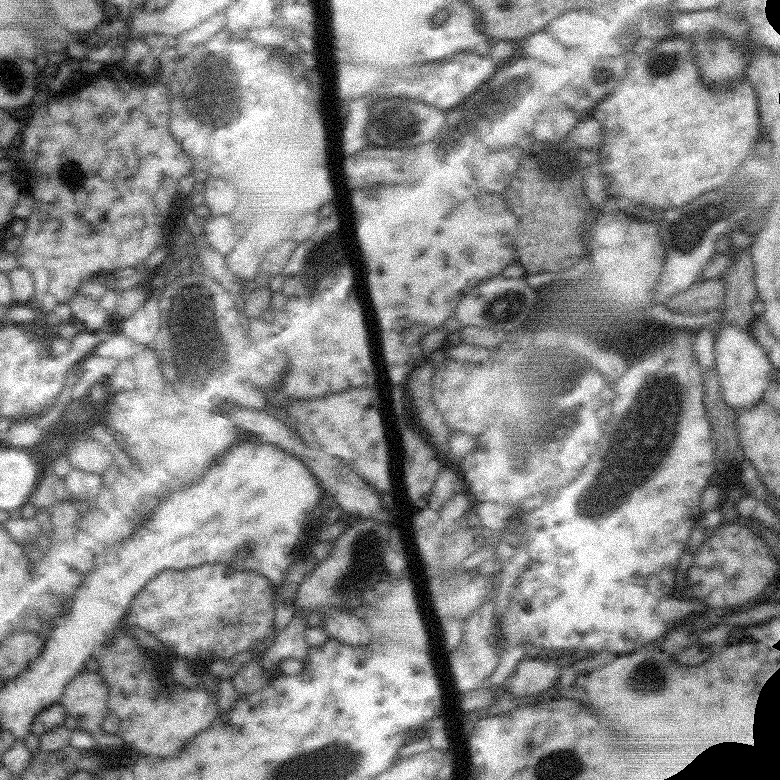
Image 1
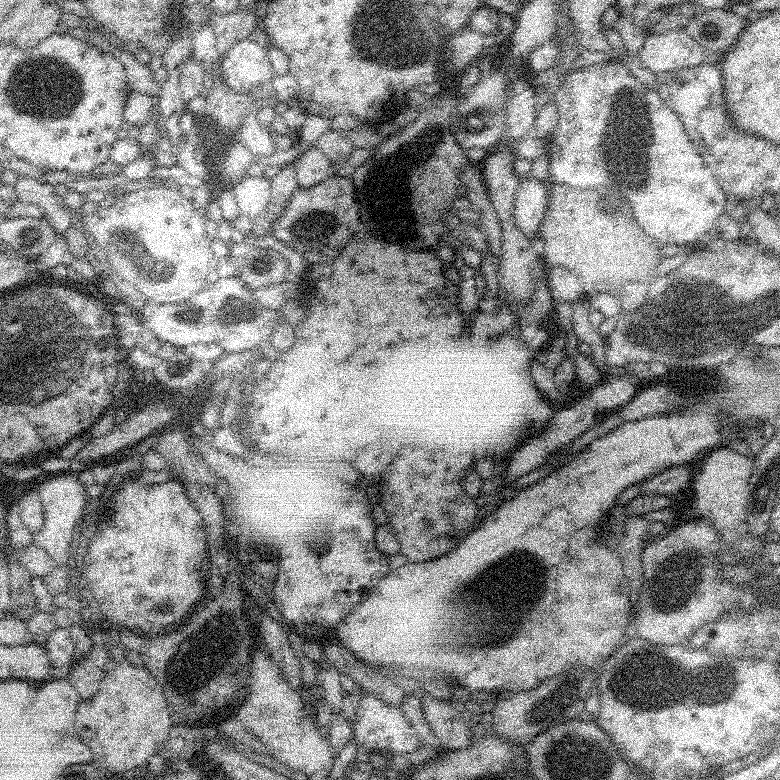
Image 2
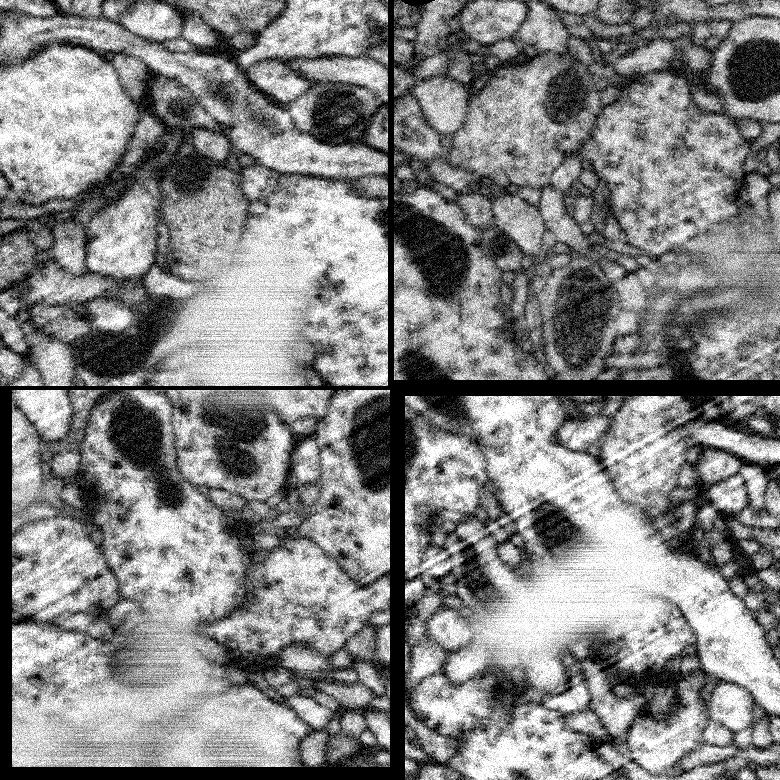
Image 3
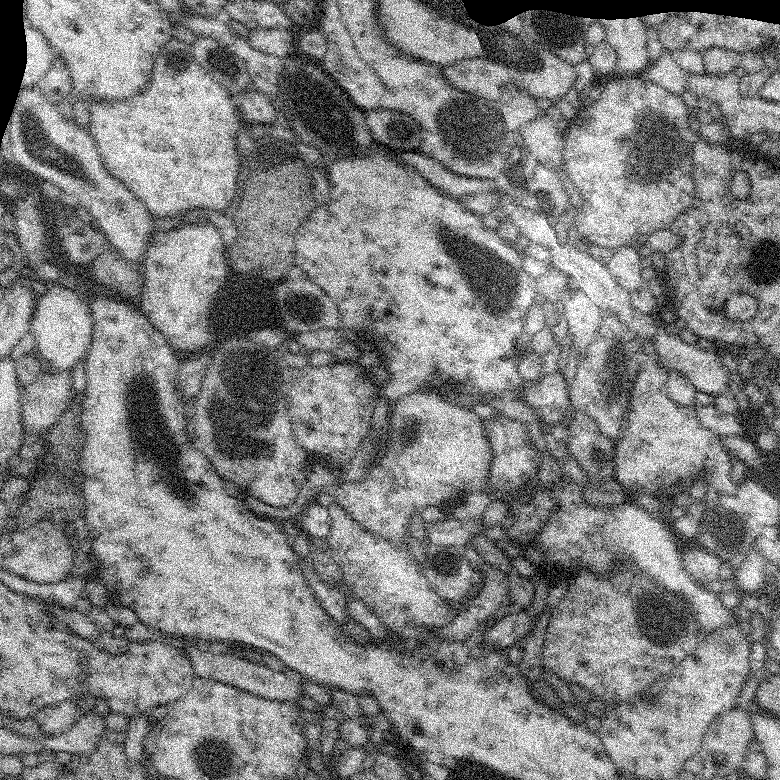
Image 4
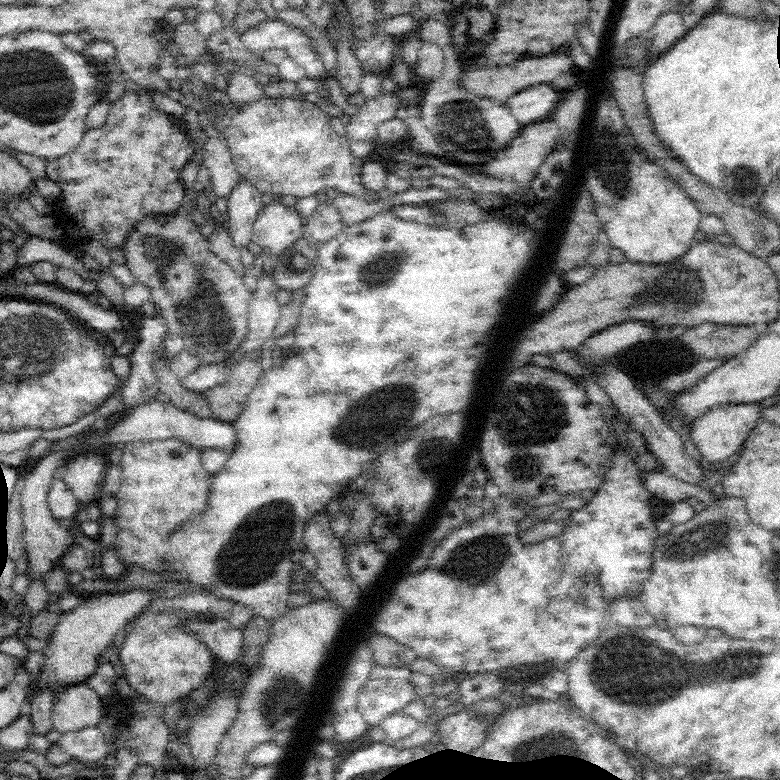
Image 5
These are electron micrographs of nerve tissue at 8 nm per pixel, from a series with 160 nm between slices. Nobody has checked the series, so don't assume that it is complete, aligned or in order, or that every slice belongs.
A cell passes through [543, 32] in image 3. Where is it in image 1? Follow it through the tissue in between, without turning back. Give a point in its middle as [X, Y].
[253, 9]

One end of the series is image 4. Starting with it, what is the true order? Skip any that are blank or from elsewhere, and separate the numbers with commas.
4, 1, 3, 5, 2

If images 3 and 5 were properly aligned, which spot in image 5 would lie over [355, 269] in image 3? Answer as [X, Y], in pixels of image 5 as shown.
[463, 292]

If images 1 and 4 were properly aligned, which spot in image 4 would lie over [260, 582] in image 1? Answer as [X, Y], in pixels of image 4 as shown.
[569, 614]

